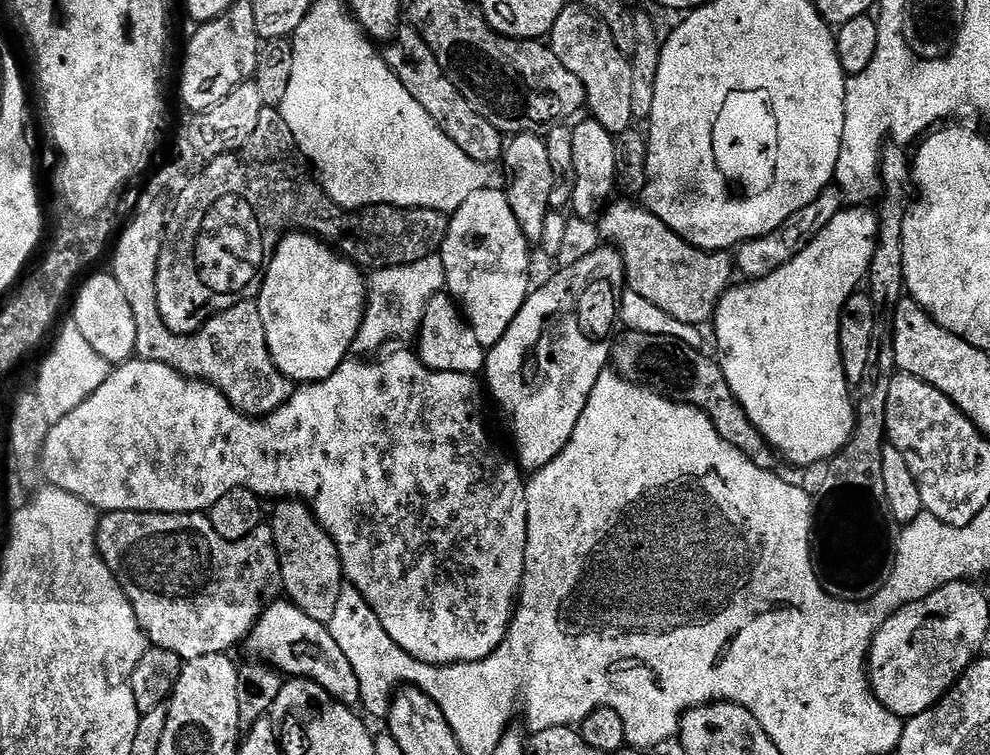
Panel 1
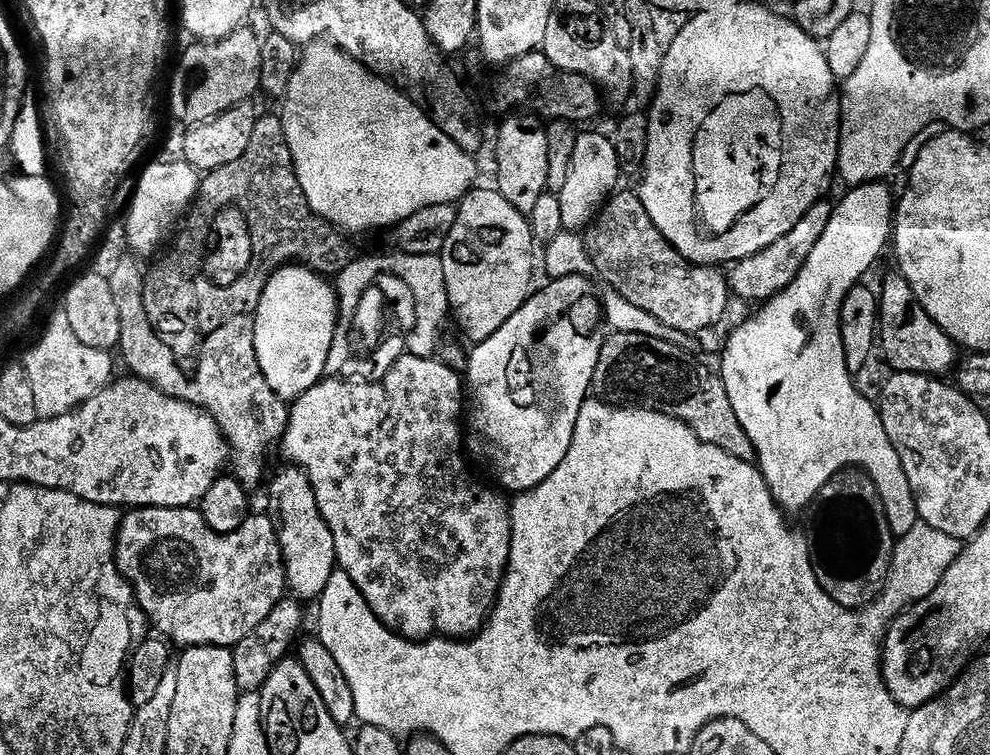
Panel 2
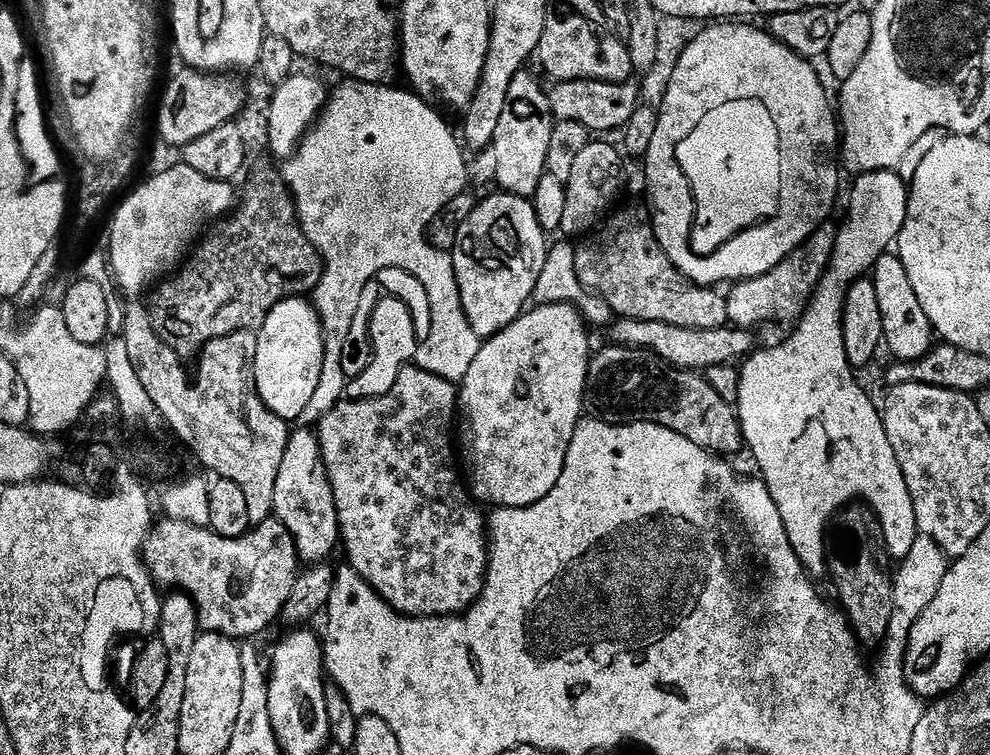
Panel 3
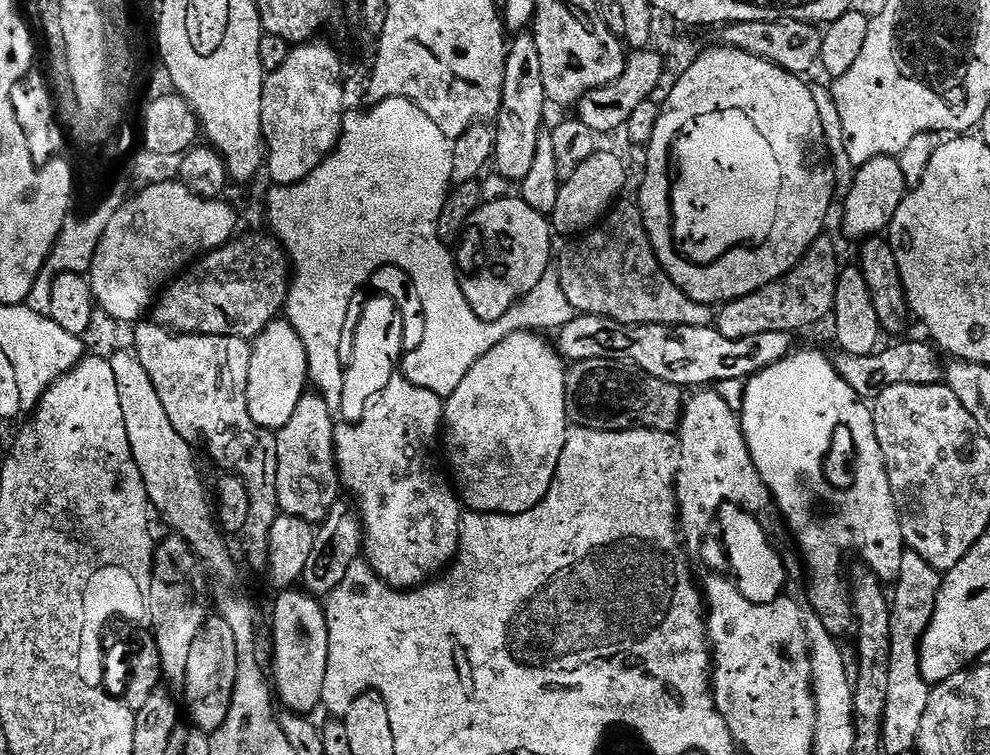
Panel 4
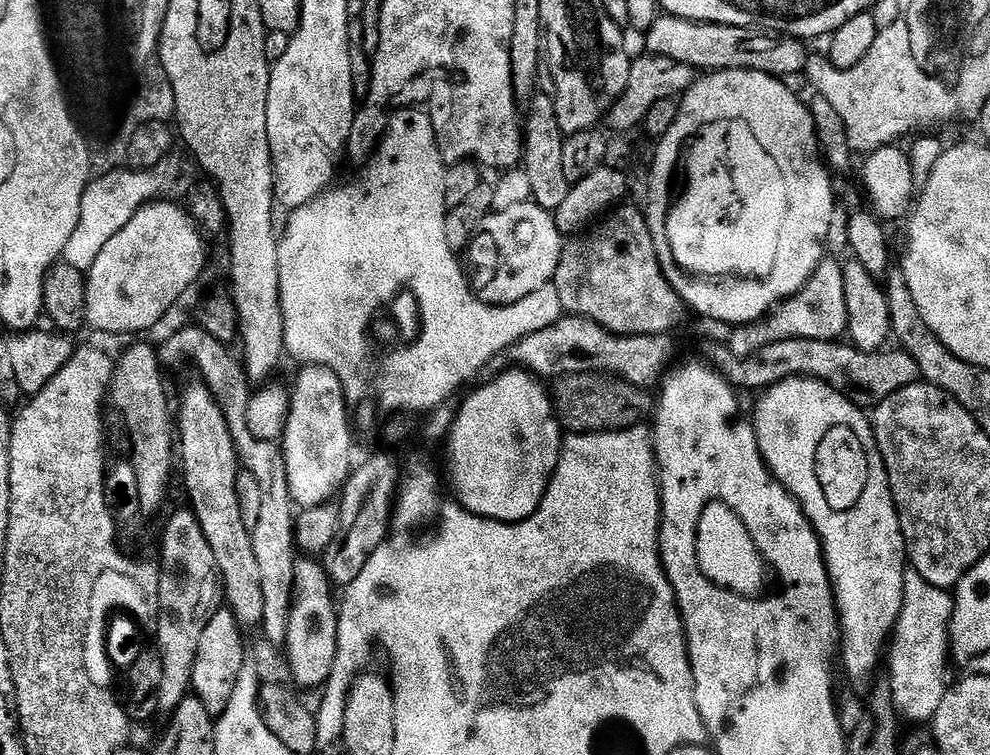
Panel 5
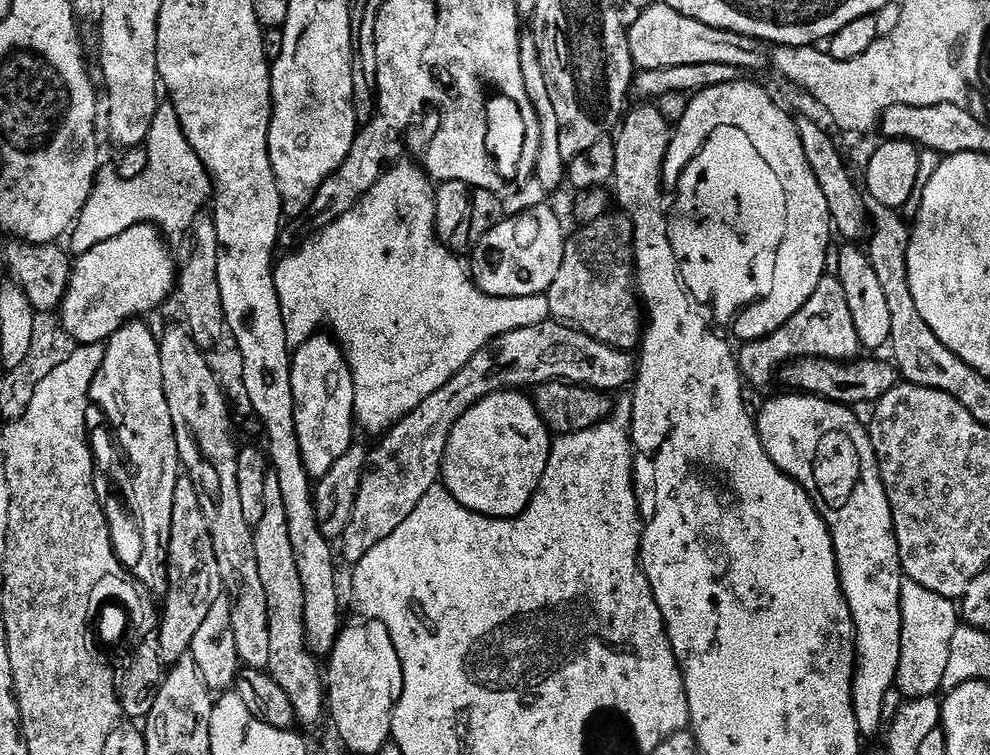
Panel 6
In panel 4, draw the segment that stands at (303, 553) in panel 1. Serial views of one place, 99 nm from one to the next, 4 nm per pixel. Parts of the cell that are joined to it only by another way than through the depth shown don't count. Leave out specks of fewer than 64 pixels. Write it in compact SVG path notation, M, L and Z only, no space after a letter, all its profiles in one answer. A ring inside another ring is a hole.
M305 394L294 410L294 418L276 432L278 442L278 500L283 515L302 518L309 524L319 525L335 504L341 499L342 485L340 471L336 468L336 447L334 446L333 409L329 408L323 396Z

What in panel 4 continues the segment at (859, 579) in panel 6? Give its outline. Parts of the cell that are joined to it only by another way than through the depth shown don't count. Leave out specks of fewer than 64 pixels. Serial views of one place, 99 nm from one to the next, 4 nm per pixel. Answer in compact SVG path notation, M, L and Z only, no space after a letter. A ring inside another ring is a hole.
M793 351L785 360L772 364L766 370L762 370L757 376L751 377L743 385L744 388L744 412L742 411L742 427L744 437L748 443L748 449L752 455L752 464L758 470L762 482L767 486L774 504L780 507L784 520L788 523L790 531L796 535L800 543L800 552L804 555L804 564L808 567L808 580L812 583L812 608L815 619L822 622L822 626L830 635L843 638L856 627L856 614L852 599L852 584L844 577L844 555L847 552L857 552L864 559L863 563L870 569L873 576L881 582L899 581L901 572L904 571L904 554L906 545L902 534L902 522L900 512L896 508L896 499L890 486L890 478L886 470L886 462L882 458L882 446L878 446L878 434L874 434L874 422L872 421L872 409L867 403L848 385L838 374L835 363L828 360L820 352Z

